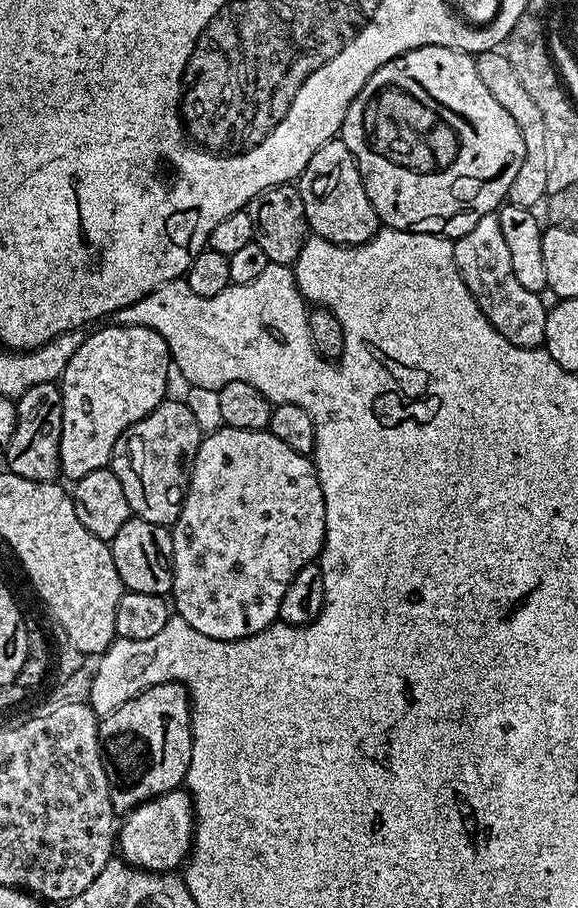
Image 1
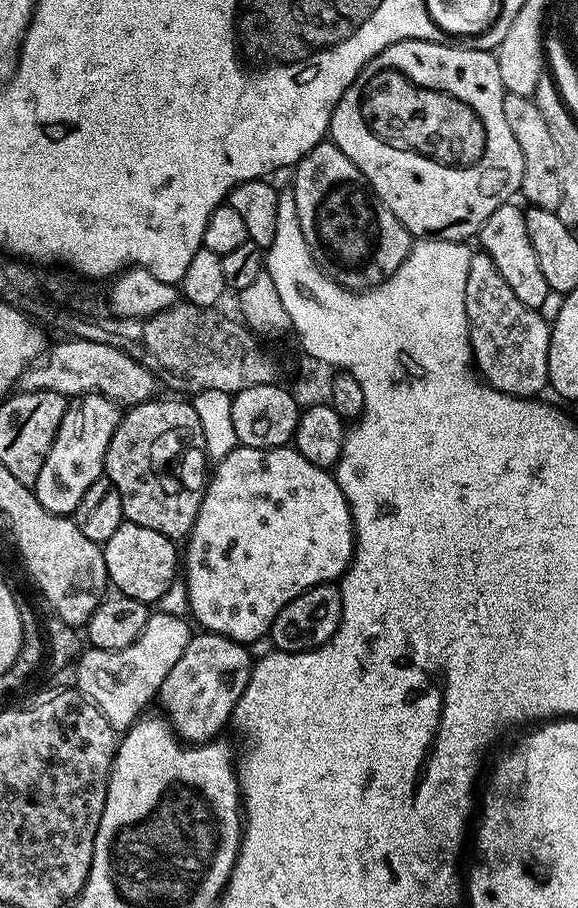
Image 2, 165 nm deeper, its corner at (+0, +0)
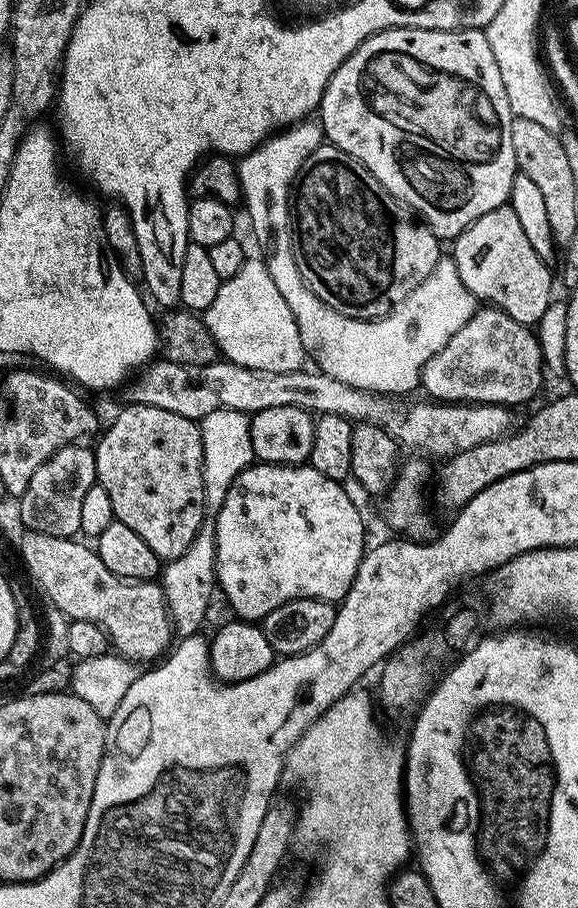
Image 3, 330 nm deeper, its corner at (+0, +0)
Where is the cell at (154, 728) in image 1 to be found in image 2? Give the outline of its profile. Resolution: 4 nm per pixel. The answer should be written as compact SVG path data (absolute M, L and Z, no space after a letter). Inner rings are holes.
M201 631L188 641L158 693L163 715L185 745L207 744L229 727L232 712L250 682L254 656L248 652L237 640L213 632Z

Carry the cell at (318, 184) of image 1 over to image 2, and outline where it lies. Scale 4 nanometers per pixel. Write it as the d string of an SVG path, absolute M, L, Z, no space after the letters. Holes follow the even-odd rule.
M321 142L314 150L310 150L310 154L301 158L300 163L295 165L295 172L290 191L296 207L296 222L302 226L306 246L310 246L317 264L341 286L353 290L373 288L390 279L398 266L406 262L414 237L377 198L358 166L354 166L354 162L350 162L350 158L346 158L346 154L342 154L336 144Z

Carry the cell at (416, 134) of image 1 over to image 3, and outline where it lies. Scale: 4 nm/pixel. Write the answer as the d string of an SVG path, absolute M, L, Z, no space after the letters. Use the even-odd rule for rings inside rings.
M388 28L385 32L375 32L373 36L362 41L358 50L354 50L354 54L350 54L350 58L346 58L342 66L338 66L338 70L332 75L322 94L322 102L318 109L318 123L324 130L327 143L350 154L350 158L362 162L362 166L366 166L366 170L370 170L370 174L374 174L374 178L378 178L378 182L382 182L382 186L386 186L386 190L394 198L398 198L401 204L411 209L423 223L429 224L434 235L444 242L455 241L456 237L461 236L475 220L482 218L482 214L490 214L490 210L508 204L512 183L518 175L514 145L510 142L512 117L510 102L506 98L506 86L502 86L502 73L498 71L494 50L490 50L487 31L479 28L462 30Z

